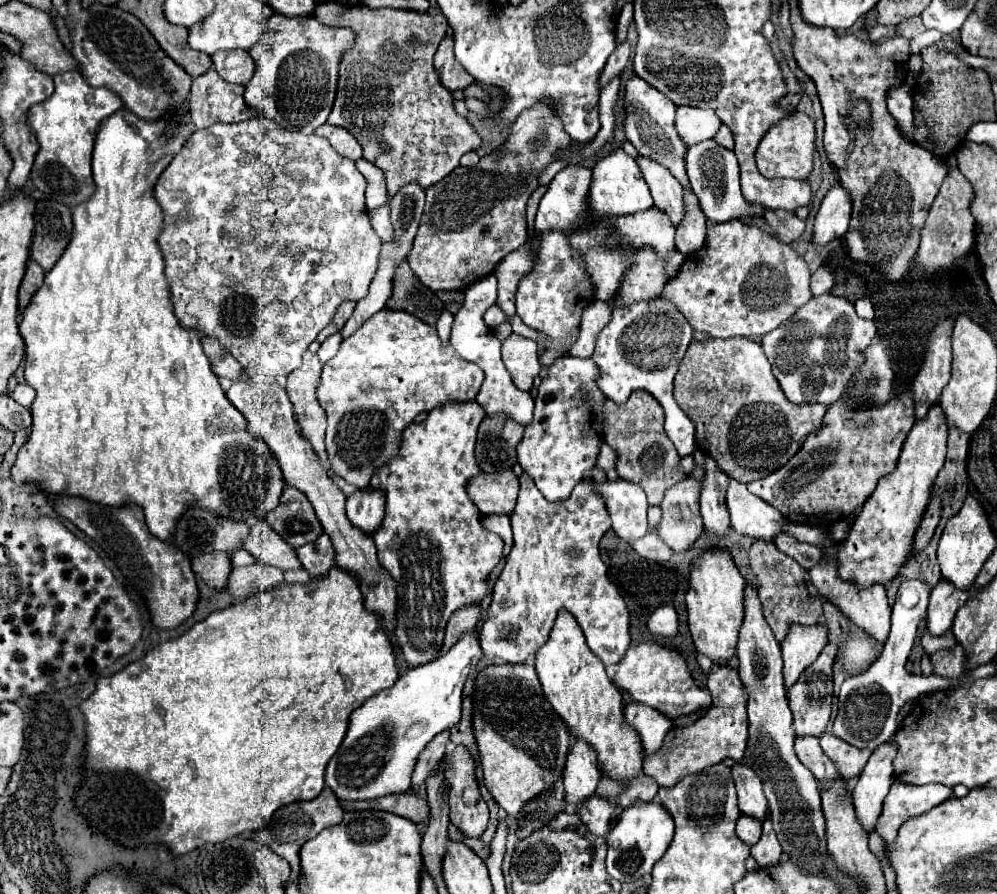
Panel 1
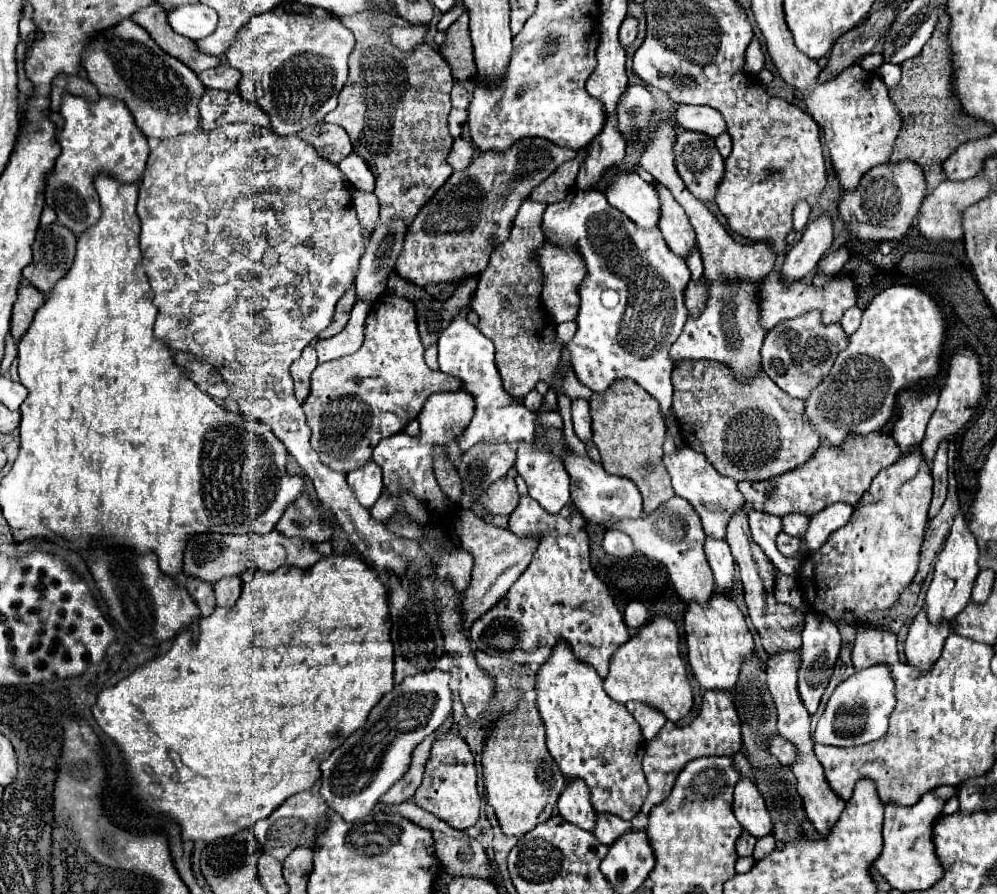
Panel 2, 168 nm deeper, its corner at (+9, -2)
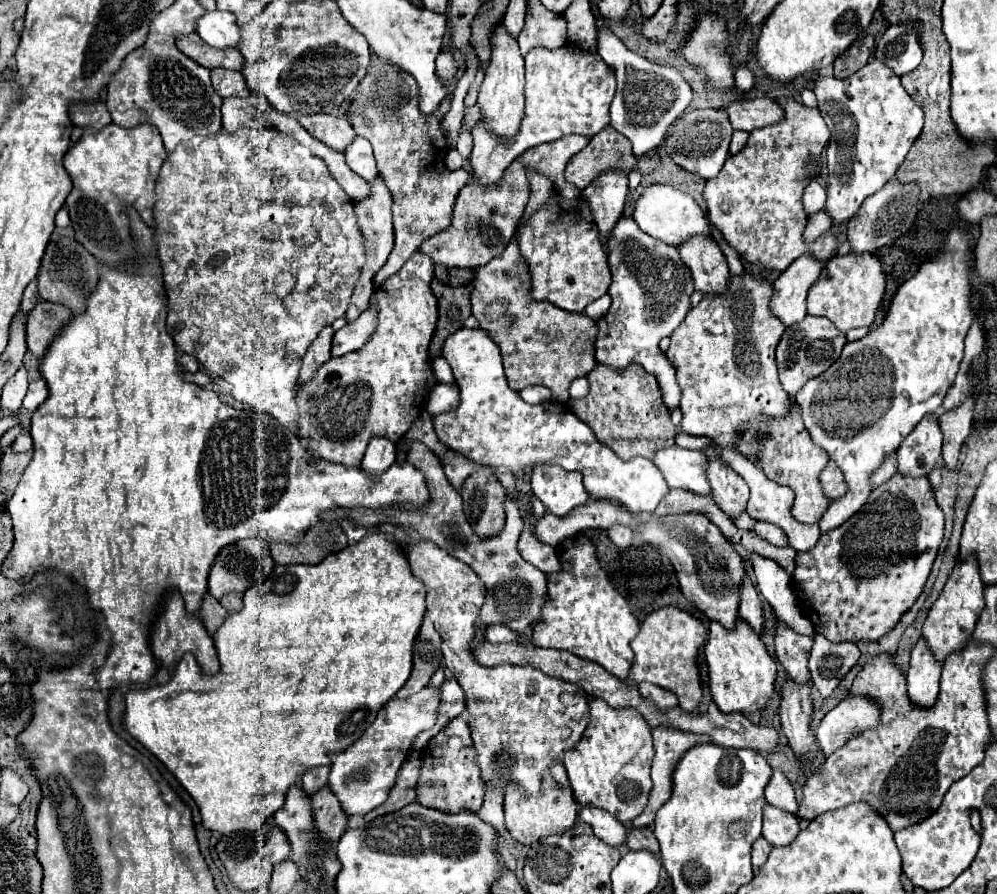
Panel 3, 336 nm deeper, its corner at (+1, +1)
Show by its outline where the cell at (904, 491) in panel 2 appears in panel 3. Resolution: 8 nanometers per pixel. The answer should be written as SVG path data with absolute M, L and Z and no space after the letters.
M899 472L895 476L891 476L885 484L881 484L879 488L871 490L865 506L853 514L853 518L849 518L849 522L841 524L839 528L831 530L829 534L823 534L817 542L817 546L809 552L799 552L797 554L797 568L793 572L793 586L795 586L795 594L797 598L801 600L803 604L803 610L805 614L809 616L809 620L815 624L815 632L819 634L825 634L829 640L833 642L843 642L843 640L853 640L853 642L859 642L863 638L867 640L879 640L885 632L889 632L897 620L901 618L901 614L905 610L909 610L913 606L913 602L919 598L919 594L923 592L923 586L929 578L929 572L931 572L931 566L933 566L933 560L937 556L937 550L939 550L939 544L943 540L943 512L941 508L937 506L935 502L935 494L931 490L931 484L927 480L927 476L921 476L921 478L911 478L911 476L899 476Z

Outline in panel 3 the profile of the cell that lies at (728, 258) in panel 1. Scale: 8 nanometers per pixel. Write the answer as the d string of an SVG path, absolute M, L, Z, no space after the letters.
M873 254L833 256L827 264L827 276L819 278L807 294L807 312L829 318L839 330L847 332L859 326L871 326L885 294L885 274Z

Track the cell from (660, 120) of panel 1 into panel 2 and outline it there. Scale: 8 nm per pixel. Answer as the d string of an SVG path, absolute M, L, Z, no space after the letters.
M661 121L655 129L651 147L641 157L641 167L647 173L651 173L659 183L663 183L673 193L673 197L683 205L683 209L697 233L697 245L699 245L699 251L703 257L709 289L707 289L707 303L705 303L703 311L697 317L689 315L689 319L683 327L683 333L669 349L669 357L675 363L685 361L685 359L719 361L719 363L727 365L729 369L733 369L733 373L735 373L735 377L739 377L739 381L749 383L761 371L761 353L759 351L769 333L765 327L759 325L759 315L761 315L759 287L773 269L775 253L771 251L771 247L767 243L753 243L753 245L745 245L745 247L737 245L731 239L731 235L725 231L725 227L719 225L719 221L713 217L713 213L701 201L697 201L689 193L689 189L685 189L685 185L673 165L671 149L673 149L677 133L679 131L675 131L669 121Z

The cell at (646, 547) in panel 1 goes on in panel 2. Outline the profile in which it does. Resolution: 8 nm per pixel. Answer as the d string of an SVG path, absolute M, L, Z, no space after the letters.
M607 531L603 537L603 549L615 557L629 557L635 551L631 539L621 531Z

